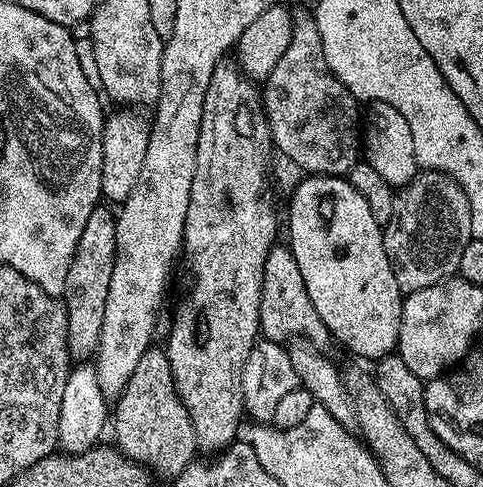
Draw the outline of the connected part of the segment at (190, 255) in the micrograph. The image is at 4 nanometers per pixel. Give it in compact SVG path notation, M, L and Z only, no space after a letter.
M223 60L212 72L212 81L208 84L208 92L204 96L204 116L200 120L200 140L196 144L196 172L192 176L192 192L188 196L188 216L182 233L181 253L186 254L186 266L190 269L190 279L187 280L186 295L174 314L174 327L170 330L170 339L164 343L164 349L172 376L176 384L176 390L184 408L188 408L188 416L192 420L192 428L196 432L198 450L222 450L234 438L238 425L244 419L244 407L242 404L242 373L244 364L248 360L248 352L252 352L255 342L260 338L258 325L258 312L260 308L260 296L262 295L262 276L264 264L268 252L275 246L278 234L278 214L274 211L274 198L270 195L270 152L272 143L270 139L269 125L266 123L266 109L262 106L262 91L256 85L253 78L247 78L242 72L242 67L234 60Z

